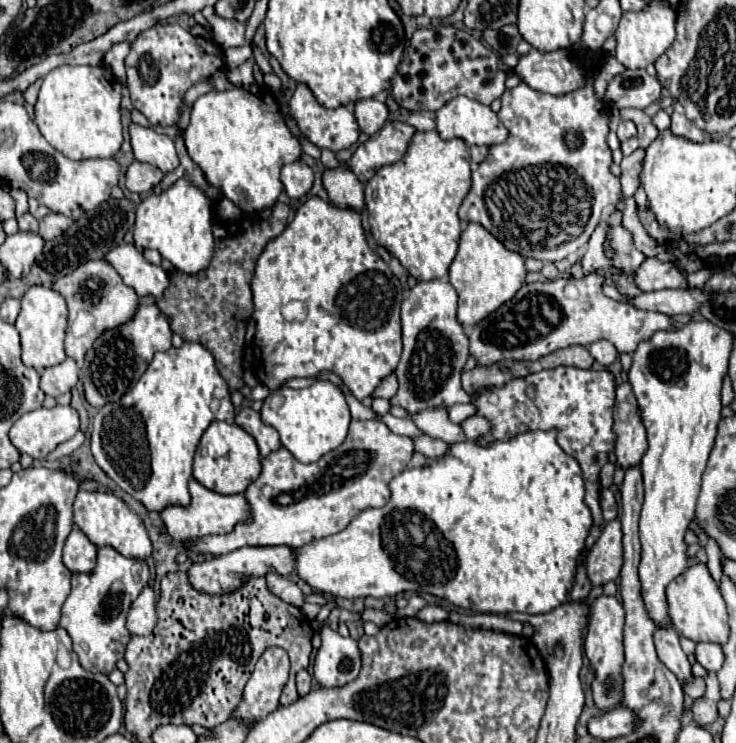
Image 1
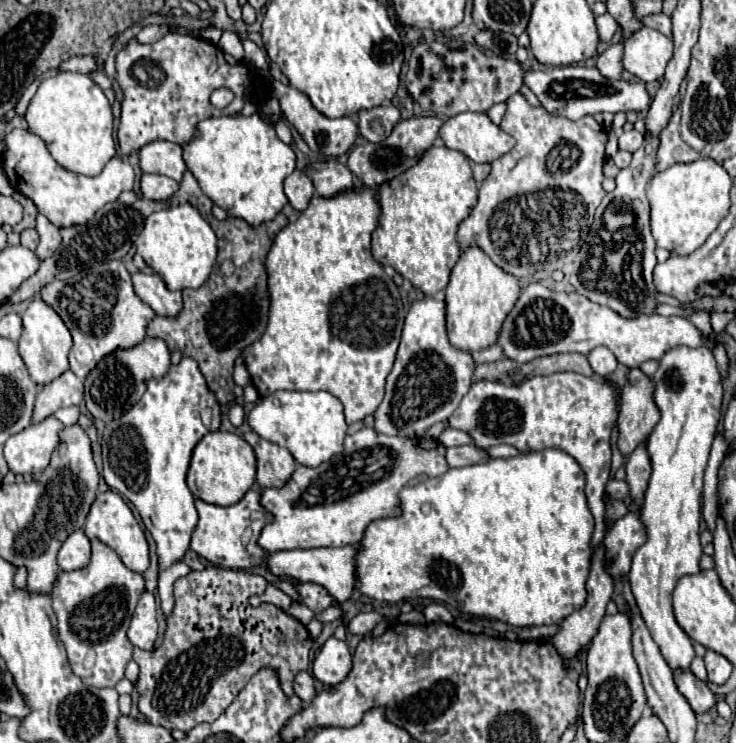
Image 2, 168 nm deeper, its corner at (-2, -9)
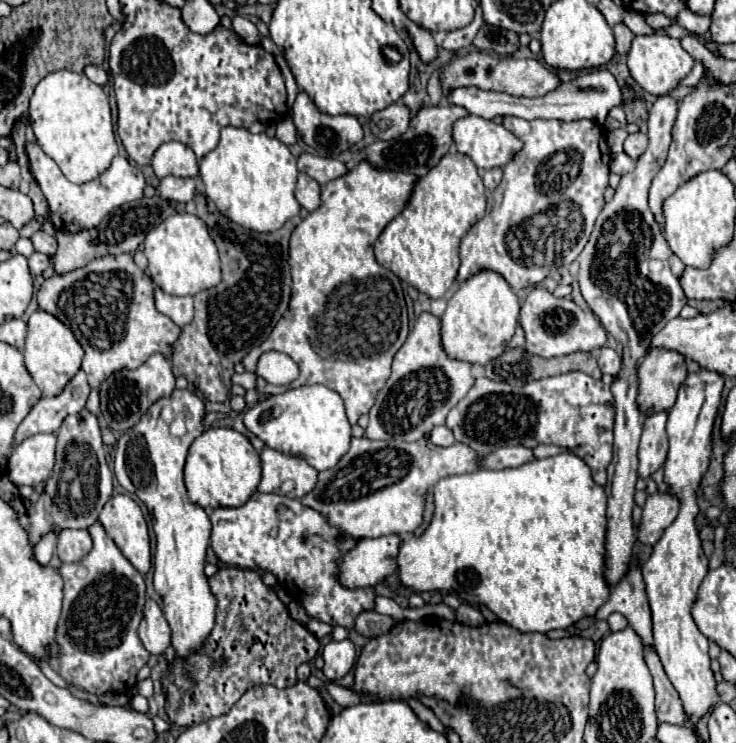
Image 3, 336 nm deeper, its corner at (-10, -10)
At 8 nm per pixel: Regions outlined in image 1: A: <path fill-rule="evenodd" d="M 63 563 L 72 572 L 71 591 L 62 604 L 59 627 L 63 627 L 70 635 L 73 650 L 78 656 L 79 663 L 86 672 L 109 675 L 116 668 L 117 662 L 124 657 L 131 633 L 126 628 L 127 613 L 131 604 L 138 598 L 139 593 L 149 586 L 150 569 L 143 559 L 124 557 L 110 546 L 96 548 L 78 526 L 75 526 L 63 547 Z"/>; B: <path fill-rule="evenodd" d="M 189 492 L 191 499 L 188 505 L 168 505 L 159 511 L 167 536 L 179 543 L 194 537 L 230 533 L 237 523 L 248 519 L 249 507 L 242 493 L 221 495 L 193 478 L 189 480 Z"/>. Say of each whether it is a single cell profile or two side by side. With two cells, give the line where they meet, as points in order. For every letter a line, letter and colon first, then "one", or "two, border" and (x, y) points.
A: two, border (97, 548), (94, 568), (89, 572), (74, 572), (72, 574)
B: one

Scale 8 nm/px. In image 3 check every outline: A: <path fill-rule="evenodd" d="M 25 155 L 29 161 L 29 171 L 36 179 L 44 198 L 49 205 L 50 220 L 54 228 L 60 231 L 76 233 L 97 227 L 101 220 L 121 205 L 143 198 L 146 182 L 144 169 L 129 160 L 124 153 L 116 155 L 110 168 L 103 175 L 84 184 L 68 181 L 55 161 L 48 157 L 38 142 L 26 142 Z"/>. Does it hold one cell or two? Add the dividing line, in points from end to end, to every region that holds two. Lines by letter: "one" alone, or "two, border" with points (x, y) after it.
A: one

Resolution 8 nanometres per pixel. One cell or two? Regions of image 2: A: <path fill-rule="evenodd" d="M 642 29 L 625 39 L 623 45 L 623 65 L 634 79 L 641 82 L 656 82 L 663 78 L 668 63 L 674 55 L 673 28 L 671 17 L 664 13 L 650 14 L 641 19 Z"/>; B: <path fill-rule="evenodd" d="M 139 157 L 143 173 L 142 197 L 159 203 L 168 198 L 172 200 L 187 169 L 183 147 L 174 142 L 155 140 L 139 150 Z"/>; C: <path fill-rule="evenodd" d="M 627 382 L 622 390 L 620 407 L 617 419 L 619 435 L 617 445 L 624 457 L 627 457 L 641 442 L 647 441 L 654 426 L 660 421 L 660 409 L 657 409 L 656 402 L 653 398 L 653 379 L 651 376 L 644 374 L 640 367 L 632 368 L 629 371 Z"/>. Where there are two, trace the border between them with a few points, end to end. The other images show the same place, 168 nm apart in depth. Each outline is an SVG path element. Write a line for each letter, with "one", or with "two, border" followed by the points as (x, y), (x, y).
A: two, border (643, 27), (647, 26), (657, 29), (672, 39)
B: two, border (143, 173), (167, 175), (178, 182)
C: one

